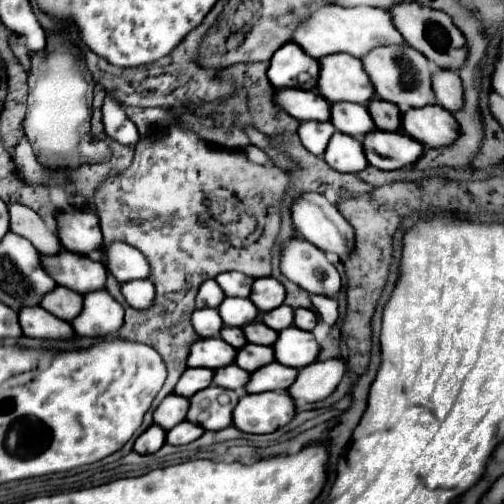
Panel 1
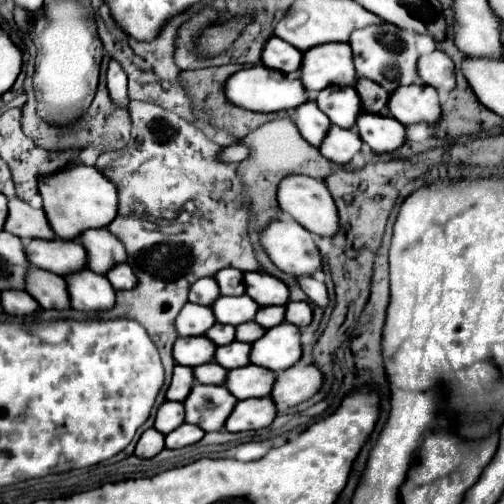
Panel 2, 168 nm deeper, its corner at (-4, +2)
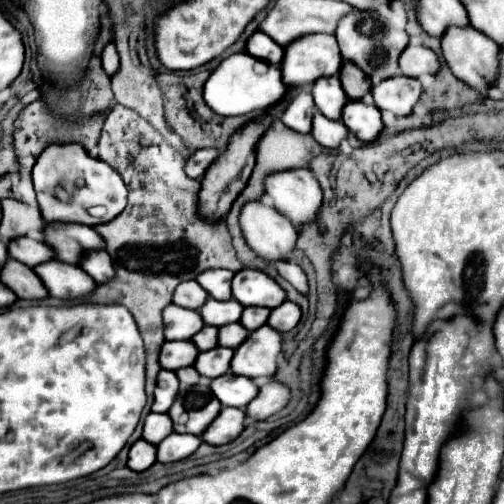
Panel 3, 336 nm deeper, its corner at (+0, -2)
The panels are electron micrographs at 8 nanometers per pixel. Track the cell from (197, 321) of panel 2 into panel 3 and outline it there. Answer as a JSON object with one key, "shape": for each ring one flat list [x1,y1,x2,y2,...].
{"shape":[[169,305,163,311,164,337,167,341,190,340,205,325,199,311]]}

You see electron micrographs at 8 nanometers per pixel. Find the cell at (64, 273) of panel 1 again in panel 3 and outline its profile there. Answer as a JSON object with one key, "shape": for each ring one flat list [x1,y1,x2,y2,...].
{"shape":[[17,237,7,243,9,257,21,261,27,267,37,267,41,263,47,263,55,259,53,247,49,247,45,241,35,241,29,237]]}

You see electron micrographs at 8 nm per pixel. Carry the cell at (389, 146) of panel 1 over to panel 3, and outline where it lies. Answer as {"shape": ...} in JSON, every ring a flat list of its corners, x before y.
{"shape":[[349,101,343,107,341,121,363,143,373,143,383,131,381,111,375,105,365,105,363,101]]}

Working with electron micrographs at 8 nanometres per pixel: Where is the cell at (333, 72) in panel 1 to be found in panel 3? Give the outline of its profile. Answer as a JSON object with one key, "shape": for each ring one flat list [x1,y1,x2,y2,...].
{"shape":[[307,35,285,47,281,63,283,83,289,89,303,89,317,81,317,77,331,77,343,67,343,57,335,35]]}

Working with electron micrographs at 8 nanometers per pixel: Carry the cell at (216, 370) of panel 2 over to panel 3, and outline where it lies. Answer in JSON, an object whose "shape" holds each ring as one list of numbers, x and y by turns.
{"shape":[[183,367,183,369,177,369,175,373,177,373,177,377,179,377,179,381,183,385,197,385,201,381,201,377,199,377,195,367]]}

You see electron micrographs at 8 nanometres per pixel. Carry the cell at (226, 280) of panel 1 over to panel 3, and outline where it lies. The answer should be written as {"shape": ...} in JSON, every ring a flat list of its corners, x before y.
{"shape":[[209,269,205,273,201,273,197,277,197,283,213,297,219,301,227,301,233,297,231,293,231,279,233,279,233,271,227,269]]}

